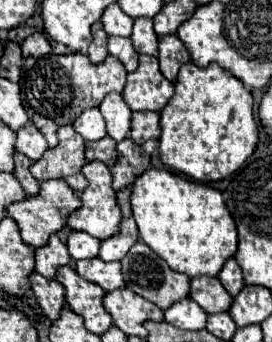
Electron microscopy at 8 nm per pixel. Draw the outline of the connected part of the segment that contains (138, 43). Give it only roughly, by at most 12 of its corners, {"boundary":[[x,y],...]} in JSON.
{"boundary":[[138,17],[132,43],[138,53],[158,55],[152,19]]}

